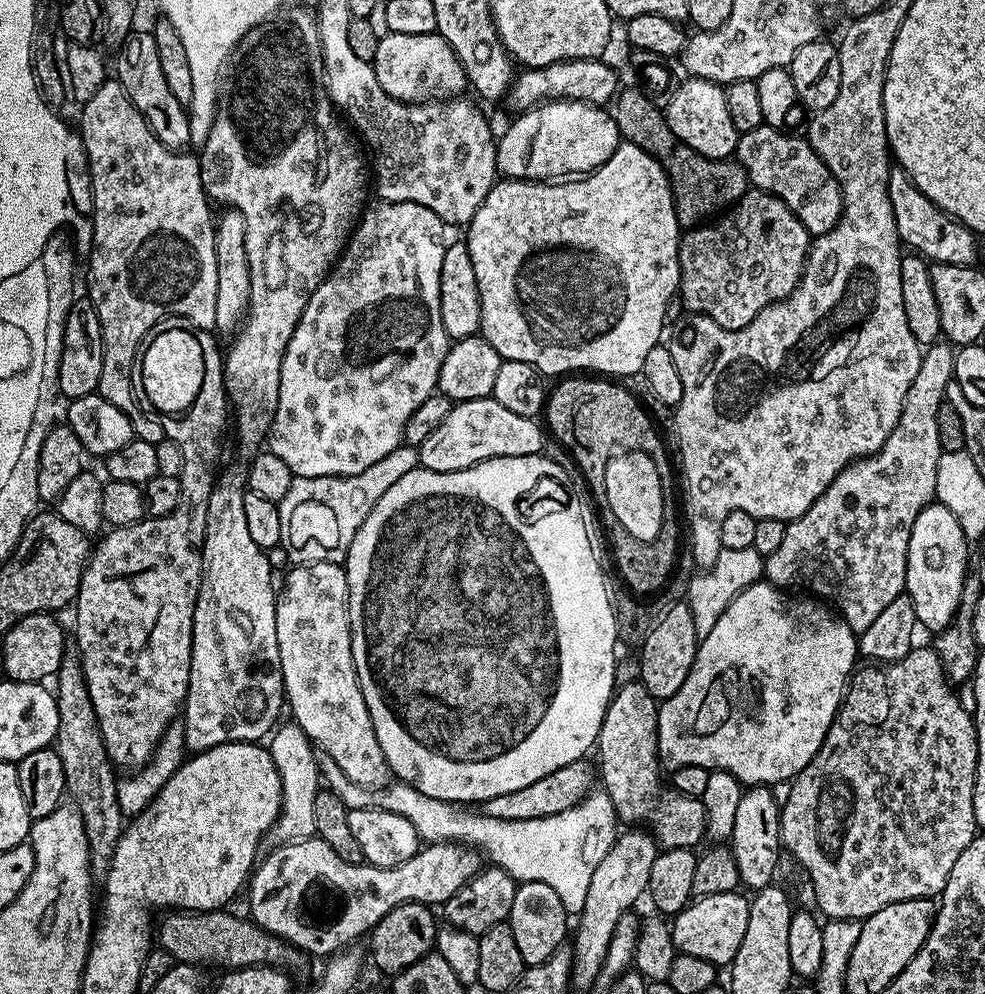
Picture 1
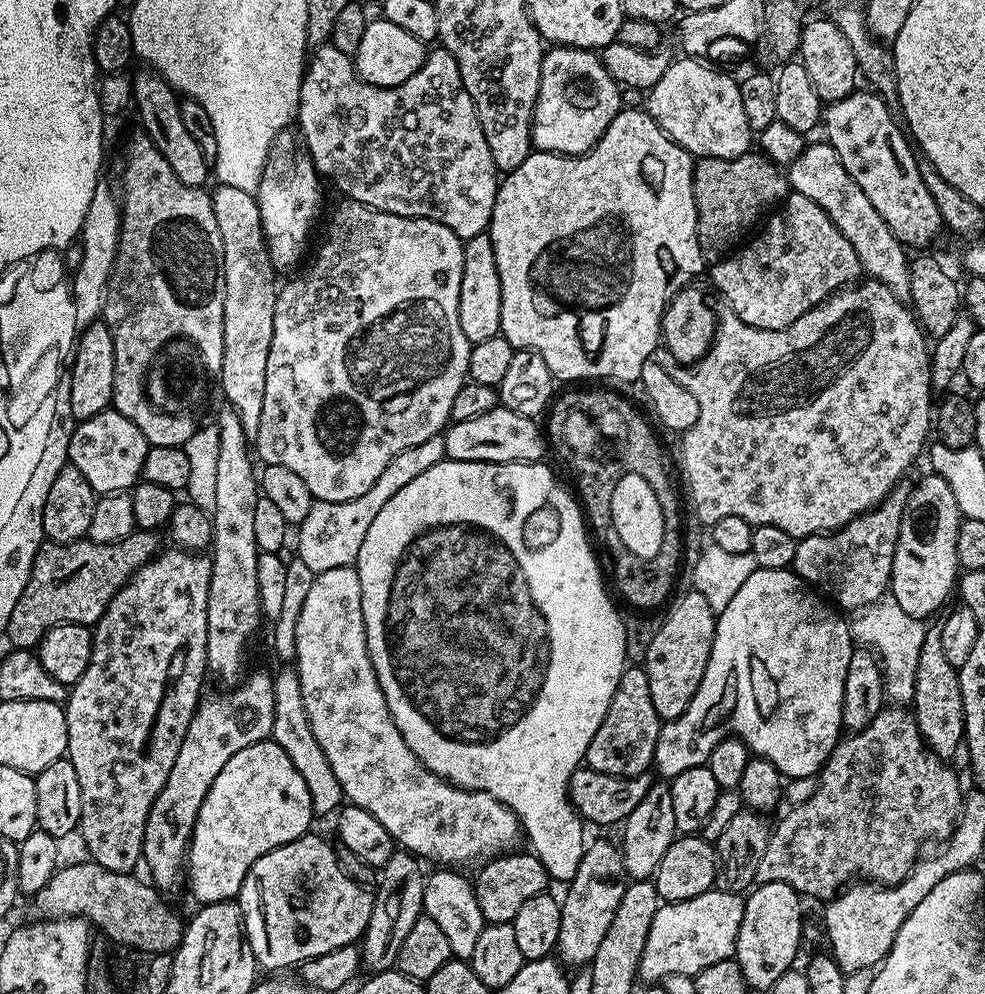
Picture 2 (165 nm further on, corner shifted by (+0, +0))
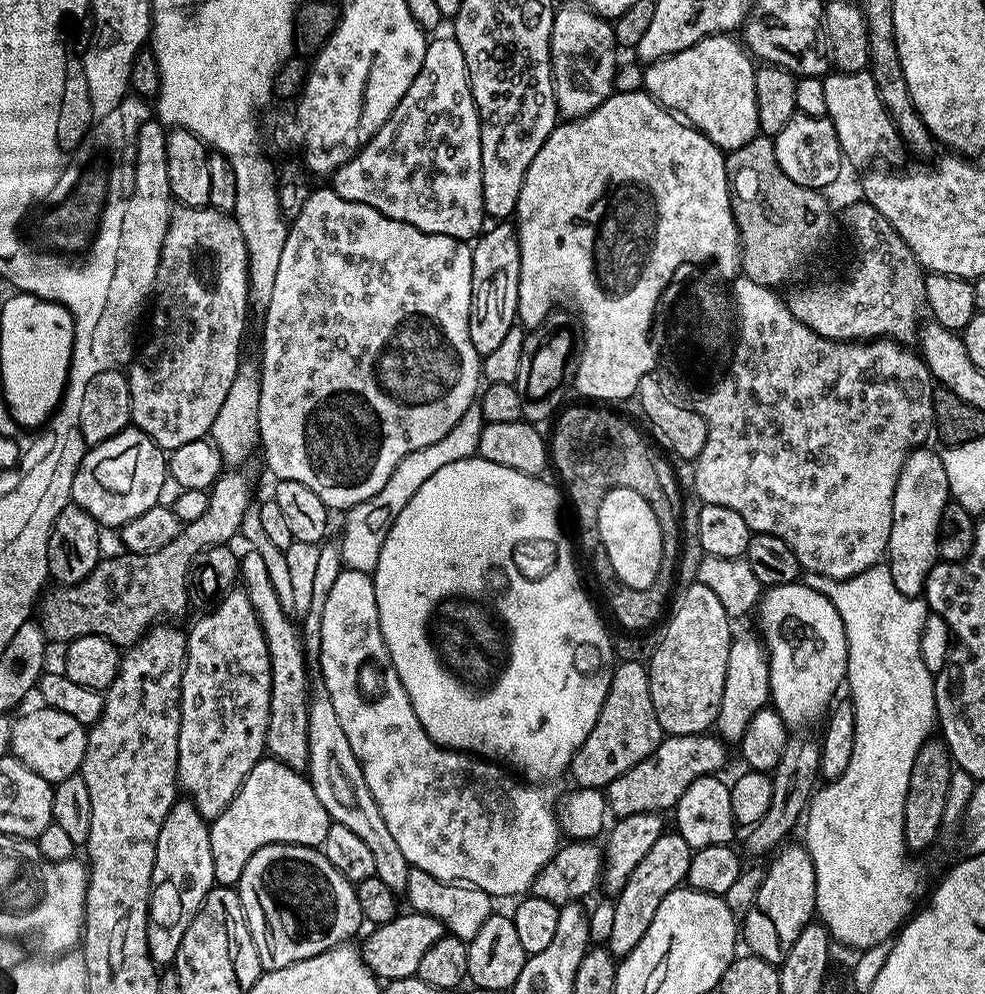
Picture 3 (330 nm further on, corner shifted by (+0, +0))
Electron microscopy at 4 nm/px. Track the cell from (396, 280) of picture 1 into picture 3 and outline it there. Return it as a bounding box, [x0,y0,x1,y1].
[258,186,482,510]

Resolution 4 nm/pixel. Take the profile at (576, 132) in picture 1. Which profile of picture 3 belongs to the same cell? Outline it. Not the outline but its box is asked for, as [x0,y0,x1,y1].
[552,6,618,120]

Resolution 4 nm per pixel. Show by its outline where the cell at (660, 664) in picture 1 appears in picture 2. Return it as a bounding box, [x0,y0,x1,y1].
[643,590,717,722]

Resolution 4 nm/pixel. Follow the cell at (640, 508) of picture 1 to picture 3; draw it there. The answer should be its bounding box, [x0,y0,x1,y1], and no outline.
[595,488,664,590]

